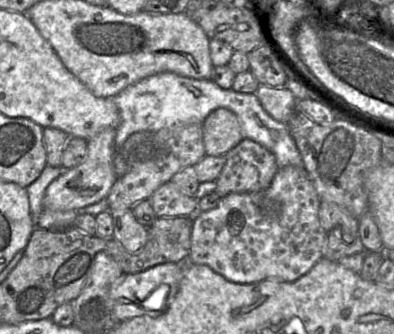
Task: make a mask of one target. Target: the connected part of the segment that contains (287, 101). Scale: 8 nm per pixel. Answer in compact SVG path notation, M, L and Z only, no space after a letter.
M259 85L255 92L263 109L275 120L287 124L297 109L297 99L283 87Z

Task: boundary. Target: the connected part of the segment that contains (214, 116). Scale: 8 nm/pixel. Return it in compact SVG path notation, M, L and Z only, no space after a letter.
M226 108L212 111L203 122L207 156L224 156L243 140L238 117Z

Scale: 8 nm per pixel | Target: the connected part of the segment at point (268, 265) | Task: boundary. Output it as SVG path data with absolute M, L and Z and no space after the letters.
M303 166L278 169L270 186L254 193L231 193L220 199L216 208L196 212L192 216L191 249L188 261L206 265L227 280L250 284L266 279L293 282L308 271L324 255L327 232L318 217L320 198Z

